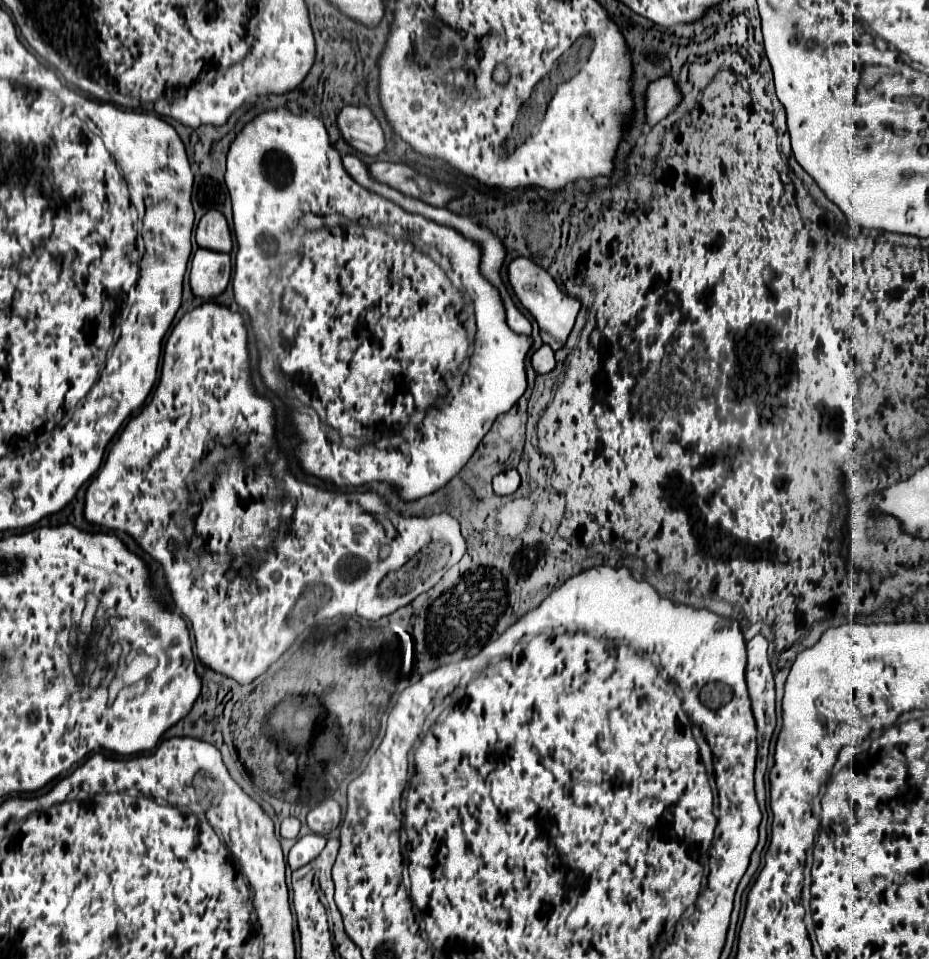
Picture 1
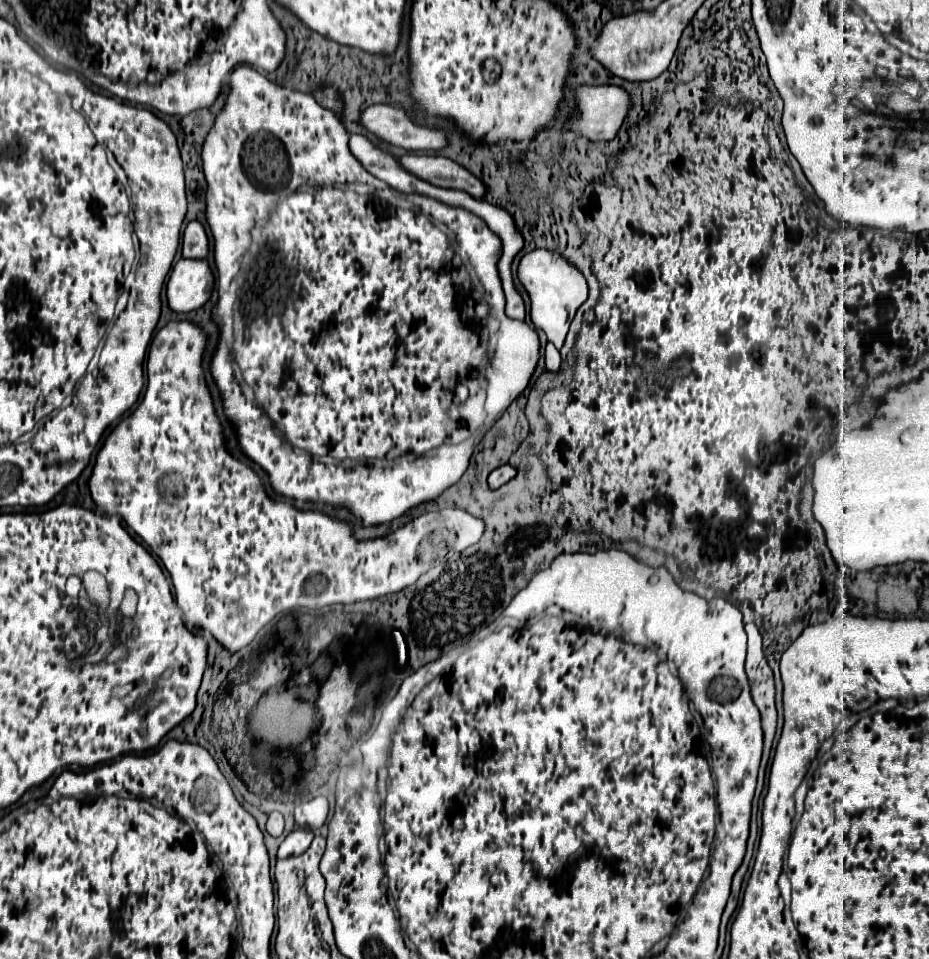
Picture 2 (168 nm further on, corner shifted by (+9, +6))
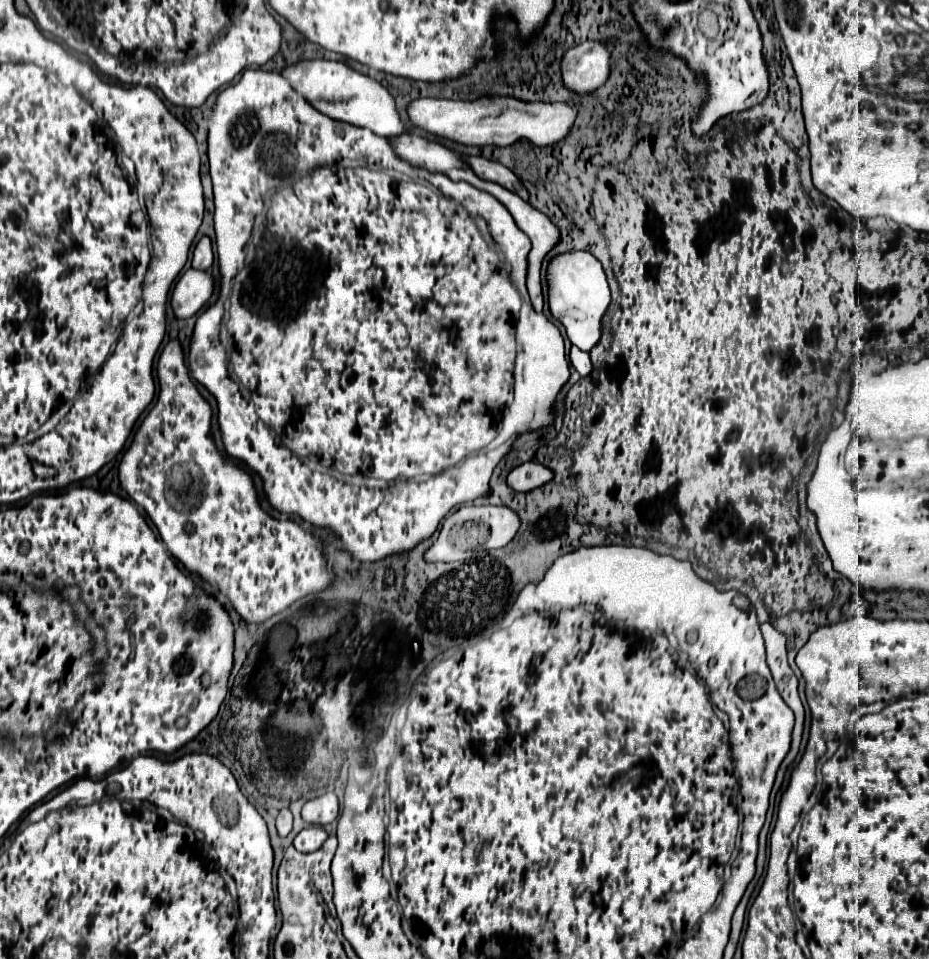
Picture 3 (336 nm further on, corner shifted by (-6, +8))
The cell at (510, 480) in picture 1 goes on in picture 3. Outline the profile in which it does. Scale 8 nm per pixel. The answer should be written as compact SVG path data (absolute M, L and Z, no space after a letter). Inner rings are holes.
M529 461L529 463L523 463L523 465L515 467L509 473L507 483L515 491L533 491L533 489L549 483L551 479L553 479L551 469L547 469L545 465L541 465L537 461Z

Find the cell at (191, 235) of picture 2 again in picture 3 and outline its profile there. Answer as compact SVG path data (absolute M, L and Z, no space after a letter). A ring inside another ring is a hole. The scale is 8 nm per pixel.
M203 237L195 251L193 251L193 263L191 267L193 269L199 269L199 271L207 271L209 267L213 265L213 247L211 247L211 239L209 237Z

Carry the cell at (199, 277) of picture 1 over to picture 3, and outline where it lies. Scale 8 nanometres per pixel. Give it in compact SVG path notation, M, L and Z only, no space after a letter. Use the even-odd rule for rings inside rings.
M187 269L171 293L171 307L177 319L189 319L207 305L213 295L213 277L207 271Z

